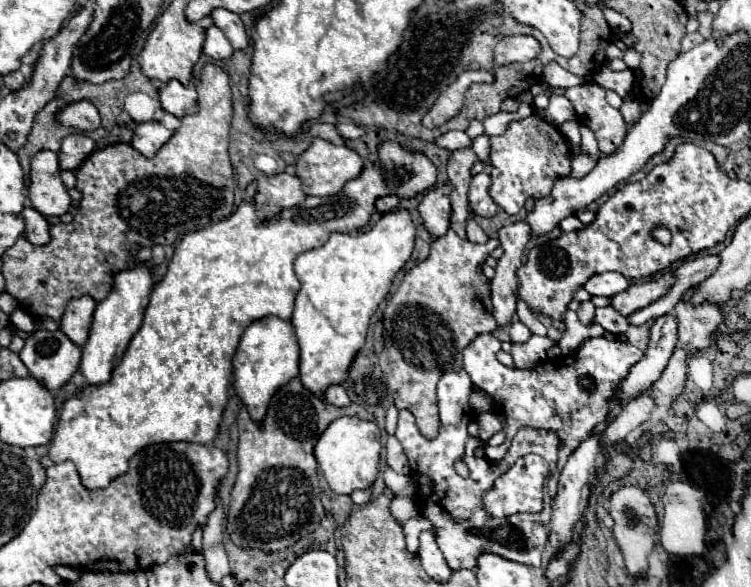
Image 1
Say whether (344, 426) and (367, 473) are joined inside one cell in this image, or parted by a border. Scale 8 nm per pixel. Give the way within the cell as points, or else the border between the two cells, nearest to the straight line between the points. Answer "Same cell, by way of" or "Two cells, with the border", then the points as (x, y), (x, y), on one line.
Same cell, by way of (353, 451)

